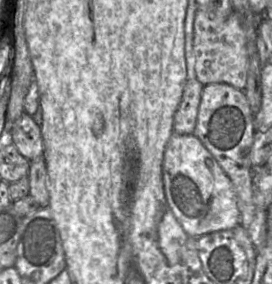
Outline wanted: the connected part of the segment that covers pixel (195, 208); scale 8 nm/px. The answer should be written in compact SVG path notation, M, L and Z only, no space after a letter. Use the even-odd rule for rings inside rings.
M173 132L164 152L162 170L167 202L188 236L198 238L241 224L230 178L195 134L179 135Z

